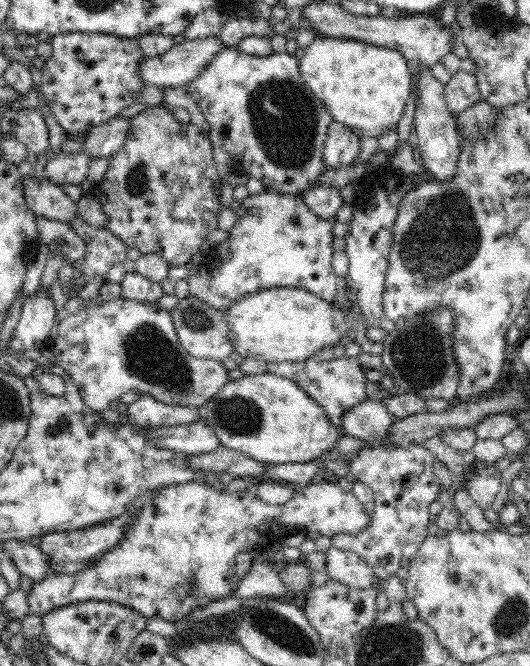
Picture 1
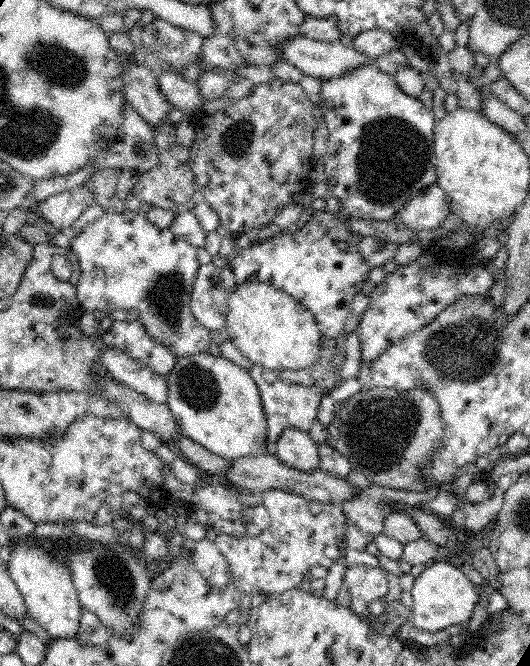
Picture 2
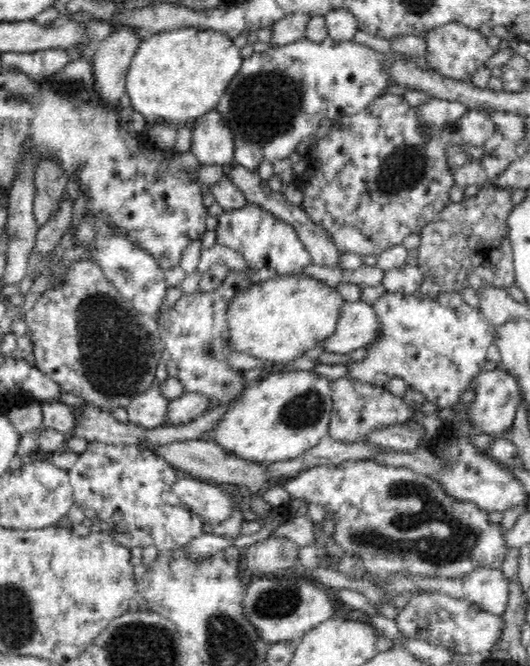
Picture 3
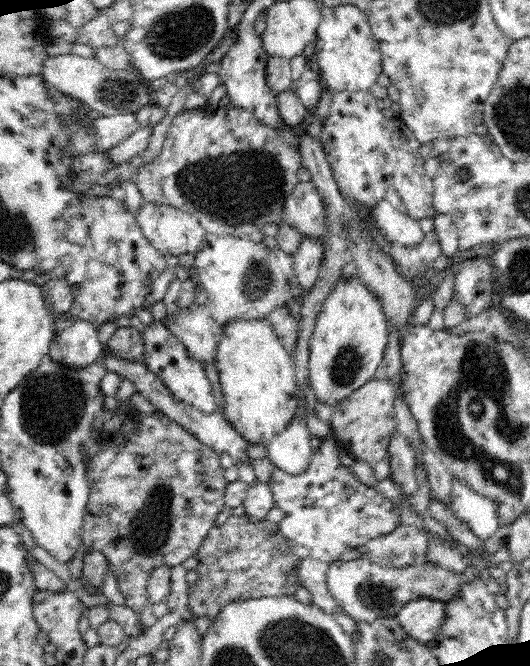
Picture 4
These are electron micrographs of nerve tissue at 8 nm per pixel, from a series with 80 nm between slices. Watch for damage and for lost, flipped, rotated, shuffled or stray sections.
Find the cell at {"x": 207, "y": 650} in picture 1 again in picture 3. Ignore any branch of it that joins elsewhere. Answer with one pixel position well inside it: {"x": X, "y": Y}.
{"x": 327, "y": 651}

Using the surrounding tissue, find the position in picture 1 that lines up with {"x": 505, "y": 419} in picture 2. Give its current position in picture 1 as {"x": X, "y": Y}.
{"x": 511, "y": 270}

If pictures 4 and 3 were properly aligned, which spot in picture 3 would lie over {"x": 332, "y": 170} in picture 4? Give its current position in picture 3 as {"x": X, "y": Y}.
{"x": 130, "y": 445}

